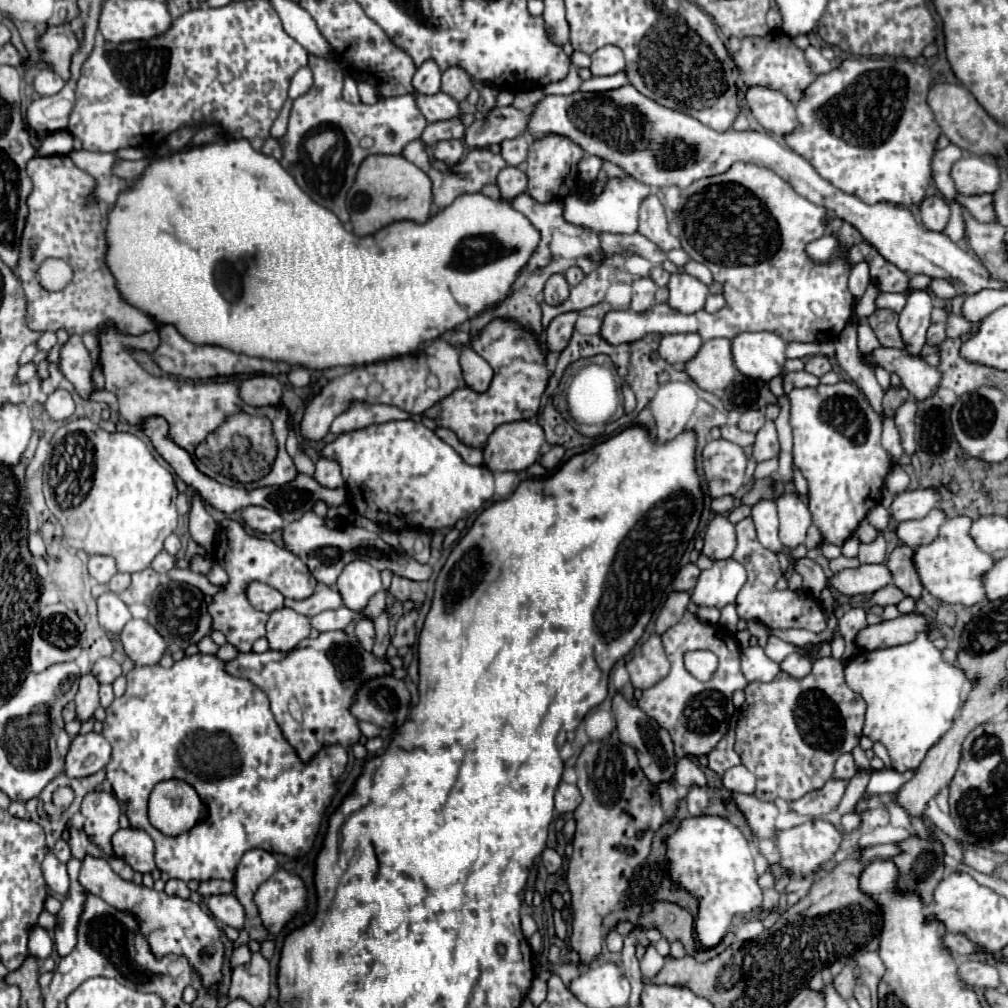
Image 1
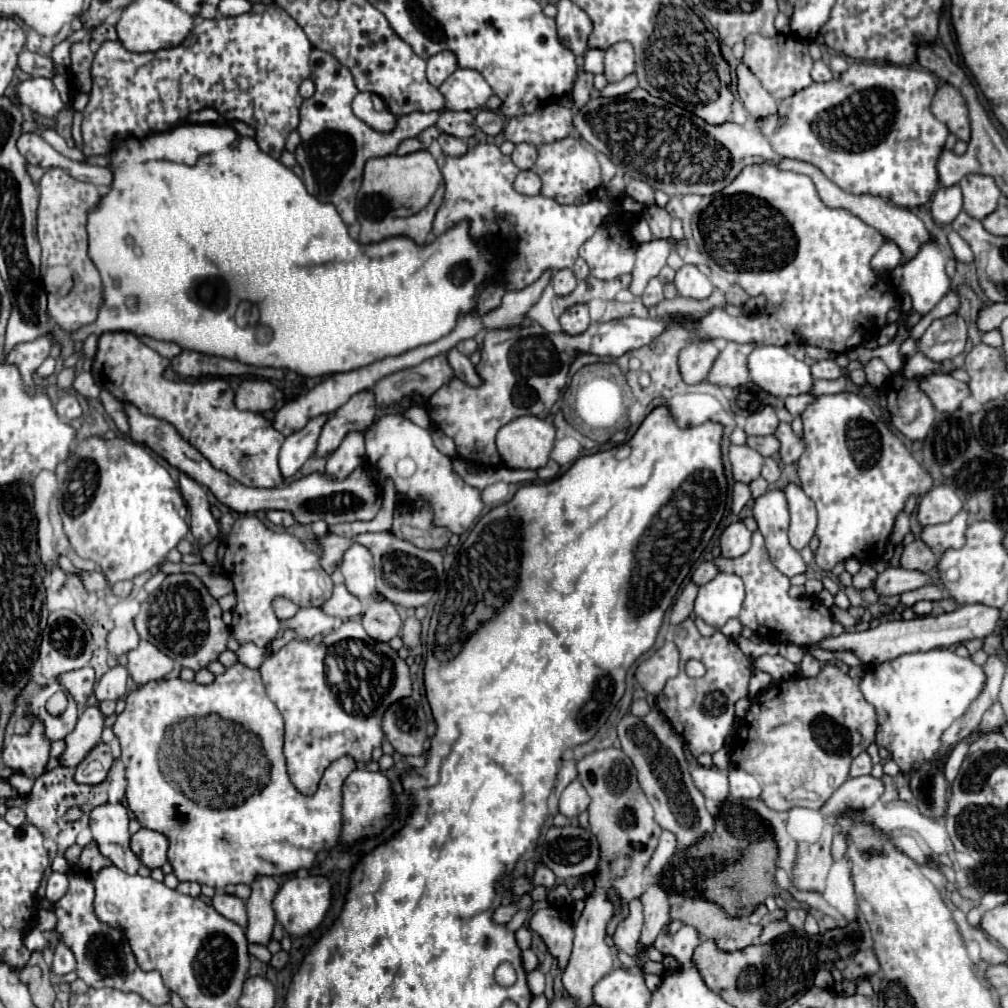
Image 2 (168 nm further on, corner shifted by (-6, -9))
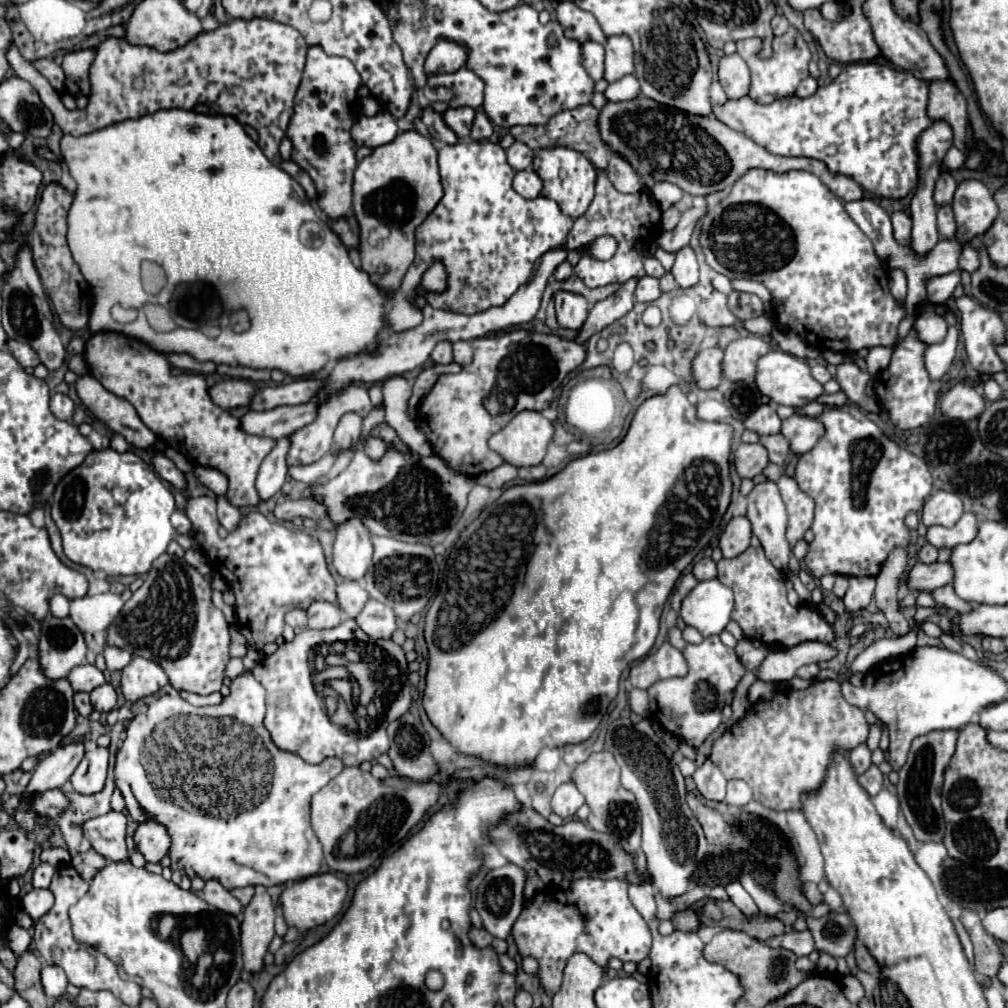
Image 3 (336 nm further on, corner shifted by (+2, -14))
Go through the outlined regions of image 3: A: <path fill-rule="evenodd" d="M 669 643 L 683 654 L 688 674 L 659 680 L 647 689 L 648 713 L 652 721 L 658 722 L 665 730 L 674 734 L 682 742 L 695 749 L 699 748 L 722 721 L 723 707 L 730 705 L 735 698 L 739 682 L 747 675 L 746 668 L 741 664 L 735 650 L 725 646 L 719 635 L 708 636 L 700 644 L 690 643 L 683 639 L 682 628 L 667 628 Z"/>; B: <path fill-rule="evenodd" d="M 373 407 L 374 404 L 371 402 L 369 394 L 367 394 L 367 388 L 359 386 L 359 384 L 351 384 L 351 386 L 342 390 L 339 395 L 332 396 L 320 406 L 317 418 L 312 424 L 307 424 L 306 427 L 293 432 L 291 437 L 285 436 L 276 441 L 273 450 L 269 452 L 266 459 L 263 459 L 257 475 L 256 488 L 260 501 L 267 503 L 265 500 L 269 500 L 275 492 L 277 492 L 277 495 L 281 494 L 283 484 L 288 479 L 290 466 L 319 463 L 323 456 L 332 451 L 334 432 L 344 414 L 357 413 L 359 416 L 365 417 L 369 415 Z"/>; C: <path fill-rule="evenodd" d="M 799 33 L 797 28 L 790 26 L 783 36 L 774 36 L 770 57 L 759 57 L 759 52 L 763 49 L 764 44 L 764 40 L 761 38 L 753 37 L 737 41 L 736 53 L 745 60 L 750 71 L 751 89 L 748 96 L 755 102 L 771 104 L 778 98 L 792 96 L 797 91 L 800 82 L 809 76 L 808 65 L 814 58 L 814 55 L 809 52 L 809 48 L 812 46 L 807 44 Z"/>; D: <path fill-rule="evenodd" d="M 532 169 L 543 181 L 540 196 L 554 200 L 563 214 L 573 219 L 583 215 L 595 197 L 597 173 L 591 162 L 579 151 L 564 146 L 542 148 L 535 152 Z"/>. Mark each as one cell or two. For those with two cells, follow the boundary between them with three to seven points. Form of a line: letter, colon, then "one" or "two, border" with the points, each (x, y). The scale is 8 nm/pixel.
A: one
B: two, border (290, 437), (290, 447), (286, 456), (286, 464), (289, 467)
C: one
D: one

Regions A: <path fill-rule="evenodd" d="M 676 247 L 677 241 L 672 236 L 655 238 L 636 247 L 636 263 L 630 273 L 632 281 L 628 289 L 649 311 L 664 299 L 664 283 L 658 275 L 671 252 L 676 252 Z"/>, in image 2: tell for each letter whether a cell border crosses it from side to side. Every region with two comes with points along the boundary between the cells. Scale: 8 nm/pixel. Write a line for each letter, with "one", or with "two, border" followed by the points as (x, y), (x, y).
A: two, border (657, 276), (655, 275), (647, 283), (638, 299)

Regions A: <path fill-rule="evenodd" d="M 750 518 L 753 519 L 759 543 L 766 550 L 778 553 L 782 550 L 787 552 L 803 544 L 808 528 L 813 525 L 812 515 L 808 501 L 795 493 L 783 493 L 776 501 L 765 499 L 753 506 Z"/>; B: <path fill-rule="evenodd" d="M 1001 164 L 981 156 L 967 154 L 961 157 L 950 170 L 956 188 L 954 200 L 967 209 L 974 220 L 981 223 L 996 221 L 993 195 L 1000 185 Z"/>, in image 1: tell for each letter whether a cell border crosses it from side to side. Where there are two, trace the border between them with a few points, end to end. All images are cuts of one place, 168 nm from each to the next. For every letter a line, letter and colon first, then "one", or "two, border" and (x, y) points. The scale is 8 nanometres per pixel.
A: two, border (776, 501), (777, 537), (784, 549)
B: two, border (956, 193), (964, 195), (991, 193)

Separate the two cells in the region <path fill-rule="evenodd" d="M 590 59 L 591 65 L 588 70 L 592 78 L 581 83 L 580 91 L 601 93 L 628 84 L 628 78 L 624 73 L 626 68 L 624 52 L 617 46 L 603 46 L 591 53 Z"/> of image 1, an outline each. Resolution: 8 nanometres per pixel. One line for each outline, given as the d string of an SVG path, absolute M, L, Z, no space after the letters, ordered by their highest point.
M603 46L603 48L591 53L590 59L591 65L589 65L588 70L592 76L611 76L624 72L626 68L624 52L617 46Z
M624 72L612 74L611 76L601 76L588 78L588 81L581 83L580 91L588 93L601 93L607 92L608 90L616 90L628 84L628 78Z

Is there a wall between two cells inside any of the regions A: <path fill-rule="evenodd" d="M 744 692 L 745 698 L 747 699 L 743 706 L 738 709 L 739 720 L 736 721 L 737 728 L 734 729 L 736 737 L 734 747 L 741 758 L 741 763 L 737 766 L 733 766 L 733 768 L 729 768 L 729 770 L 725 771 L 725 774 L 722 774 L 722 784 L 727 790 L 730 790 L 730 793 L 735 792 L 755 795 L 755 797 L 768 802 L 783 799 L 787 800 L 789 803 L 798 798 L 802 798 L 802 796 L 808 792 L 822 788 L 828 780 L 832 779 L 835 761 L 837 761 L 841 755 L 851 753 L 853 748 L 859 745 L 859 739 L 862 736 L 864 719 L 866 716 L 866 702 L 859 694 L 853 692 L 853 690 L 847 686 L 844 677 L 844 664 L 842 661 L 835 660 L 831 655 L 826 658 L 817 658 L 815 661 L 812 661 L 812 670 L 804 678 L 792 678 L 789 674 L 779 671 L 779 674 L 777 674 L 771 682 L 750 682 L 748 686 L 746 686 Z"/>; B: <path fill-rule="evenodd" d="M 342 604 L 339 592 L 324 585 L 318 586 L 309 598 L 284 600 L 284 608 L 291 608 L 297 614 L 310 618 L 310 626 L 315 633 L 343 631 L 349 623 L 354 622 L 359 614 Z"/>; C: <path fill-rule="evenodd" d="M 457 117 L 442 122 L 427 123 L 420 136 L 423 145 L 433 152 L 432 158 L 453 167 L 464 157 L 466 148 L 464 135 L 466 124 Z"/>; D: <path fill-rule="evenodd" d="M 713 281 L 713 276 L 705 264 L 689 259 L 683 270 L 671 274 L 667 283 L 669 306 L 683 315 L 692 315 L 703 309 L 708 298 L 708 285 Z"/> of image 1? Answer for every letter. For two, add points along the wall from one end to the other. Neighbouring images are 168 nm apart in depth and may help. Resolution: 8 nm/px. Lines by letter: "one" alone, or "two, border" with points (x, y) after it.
A: two, border (741, 762), (755, 779), (754, 794)
B: two, border (341, 606), (335, 609), (320, 611), (310, 618)
C: two, border (462, 140), (442, 140), (429, 148)
D: two, border (682, 270), (695, 277), (707, 285)

